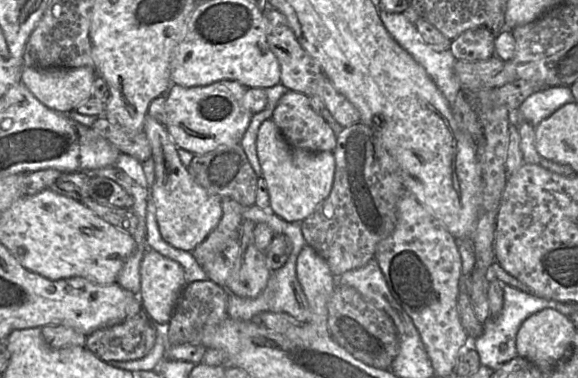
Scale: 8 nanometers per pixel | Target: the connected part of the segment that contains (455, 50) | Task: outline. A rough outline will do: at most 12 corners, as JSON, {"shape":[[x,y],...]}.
{"shape":[[485,27],[467,30],[450,41],[460,61],[495,55],[496,34]]}

